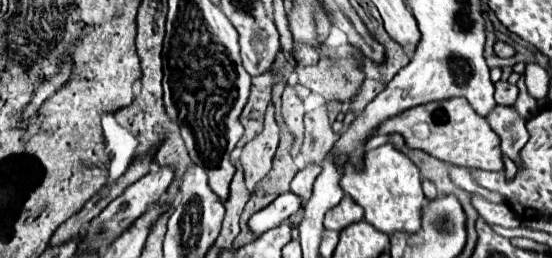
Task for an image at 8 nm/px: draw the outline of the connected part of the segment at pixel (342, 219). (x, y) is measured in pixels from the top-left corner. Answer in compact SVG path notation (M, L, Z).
M344 196L340 206L334 206L332 210L328 210L328 214L324 218L324 228L340 232L360 220L362 220L362 208L350 196Z

